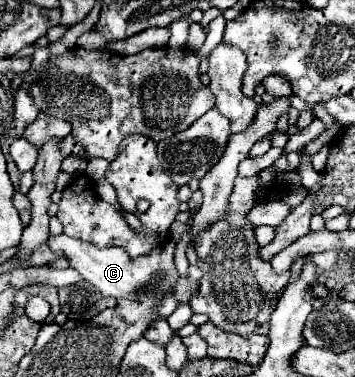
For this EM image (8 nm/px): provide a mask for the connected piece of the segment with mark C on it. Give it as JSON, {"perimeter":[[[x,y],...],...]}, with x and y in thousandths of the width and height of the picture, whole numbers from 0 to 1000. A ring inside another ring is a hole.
{"perimeter":[[[186,621],[141,626],[135,653],[146,668],[175,668],[175,679],[197,695],[197,711],[208,711],[242,748],[270,759],[287,785],[315,785],[315,790],[377,790],[377,775],[394,764],[445,764],[462,775],[479,775],[490,759],[496,785],[507,801],[530,801],[541,780],[552,780],[558,759],[535,737],[507,737],[496,711],[490,711],[490,642],[462,647],[456,658],[423,668],[417,679],[389,679],[366,684],[361,668],[338,653],[304,653],[304,658],[276,658],[259,642],[237,642],[220,631],[197,631]]]}

